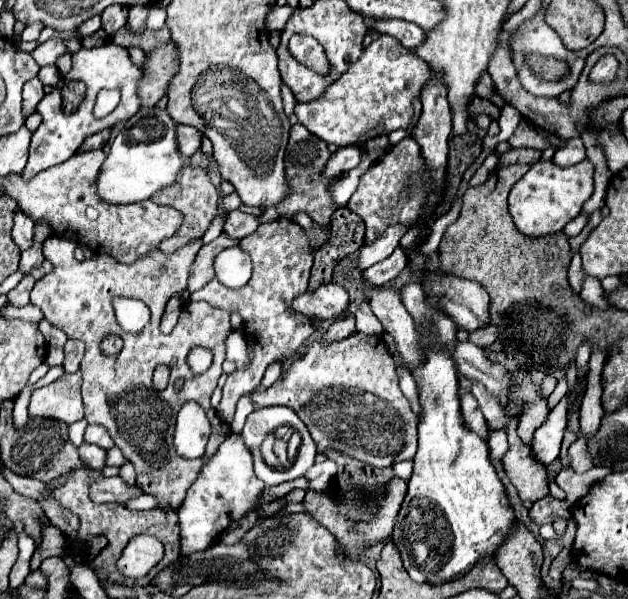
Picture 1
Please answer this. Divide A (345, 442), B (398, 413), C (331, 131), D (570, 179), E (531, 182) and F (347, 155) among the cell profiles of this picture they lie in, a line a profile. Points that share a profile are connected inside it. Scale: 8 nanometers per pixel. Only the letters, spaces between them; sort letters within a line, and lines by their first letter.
A B
C
D E
F

